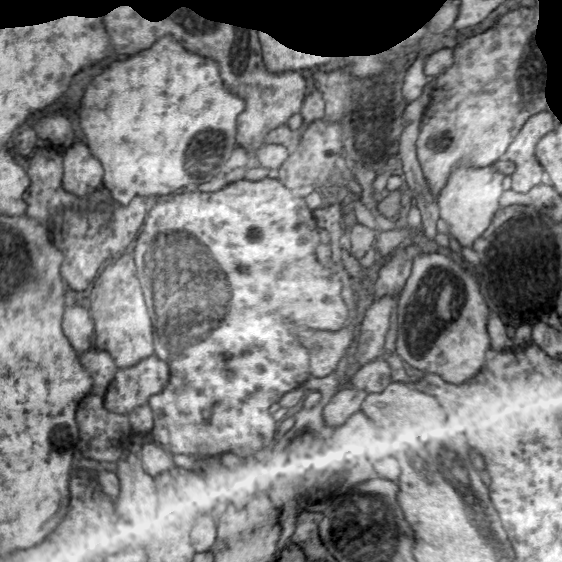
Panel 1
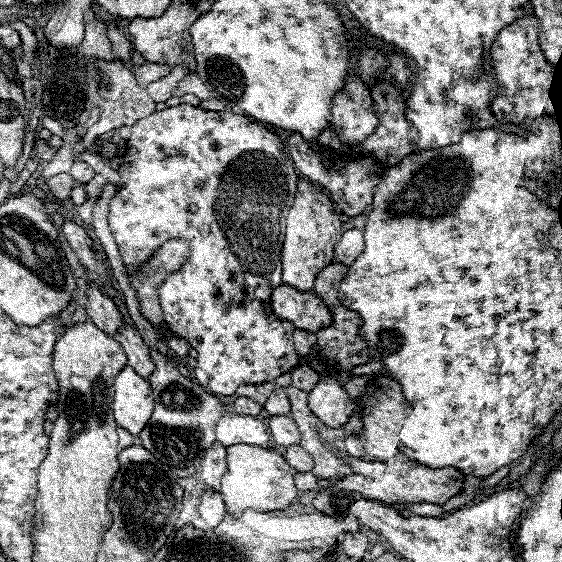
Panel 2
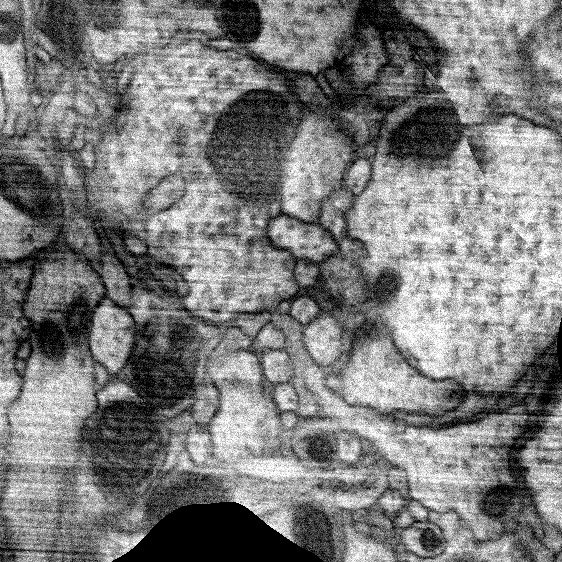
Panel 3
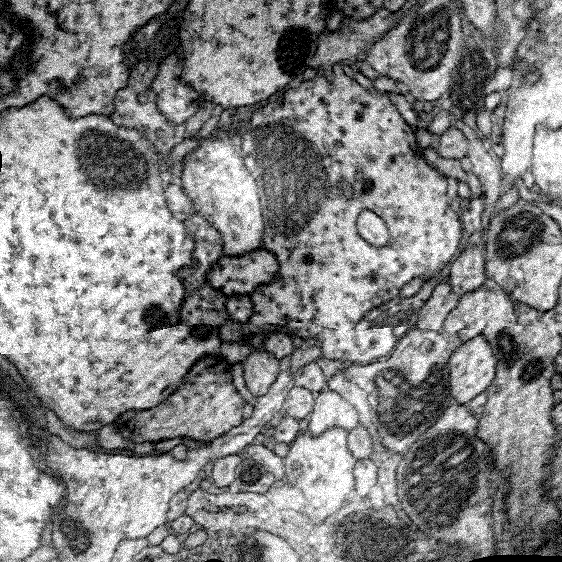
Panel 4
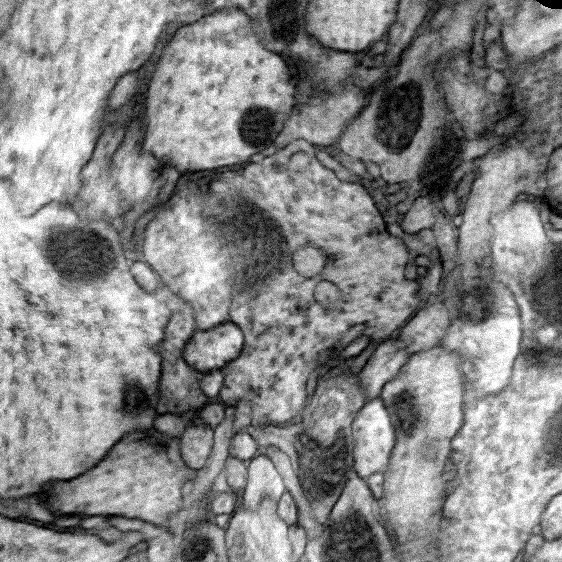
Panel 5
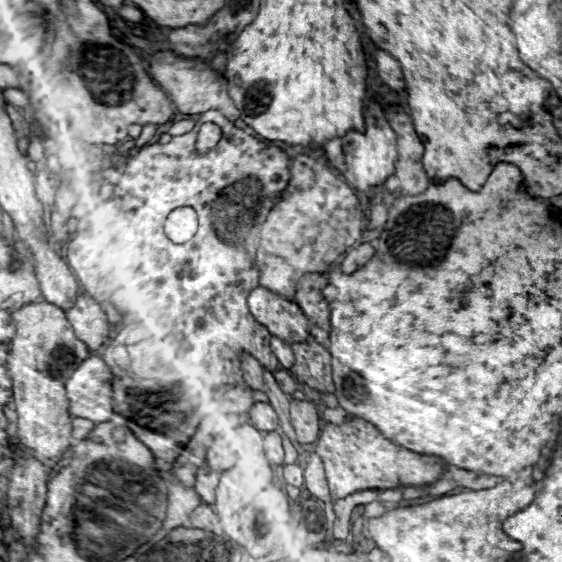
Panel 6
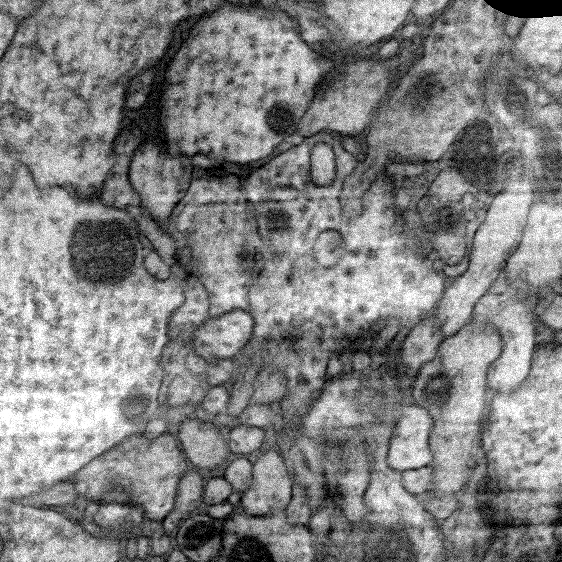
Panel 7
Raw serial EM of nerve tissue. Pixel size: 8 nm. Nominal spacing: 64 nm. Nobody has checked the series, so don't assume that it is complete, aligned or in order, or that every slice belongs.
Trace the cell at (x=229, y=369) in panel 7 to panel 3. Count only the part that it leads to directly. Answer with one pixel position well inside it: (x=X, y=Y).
(x=306, y=274)

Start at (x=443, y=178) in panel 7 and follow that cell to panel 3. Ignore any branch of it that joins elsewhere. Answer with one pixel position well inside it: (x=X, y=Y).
(x=83, y=105)

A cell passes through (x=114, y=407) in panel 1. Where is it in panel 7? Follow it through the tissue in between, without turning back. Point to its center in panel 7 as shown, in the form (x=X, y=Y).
(x=224, y=339)

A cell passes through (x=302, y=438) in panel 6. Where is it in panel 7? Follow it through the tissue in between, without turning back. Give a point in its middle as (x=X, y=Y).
(x=204, y=445)

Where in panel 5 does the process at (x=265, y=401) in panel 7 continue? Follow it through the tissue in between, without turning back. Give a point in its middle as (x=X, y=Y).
(x=243, y=413)

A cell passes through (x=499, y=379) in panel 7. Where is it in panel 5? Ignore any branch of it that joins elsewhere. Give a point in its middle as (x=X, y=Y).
(x=488, y=347)

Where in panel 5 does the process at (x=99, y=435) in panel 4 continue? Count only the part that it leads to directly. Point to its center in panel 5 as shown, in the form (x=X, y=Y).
(x=36, y=511)

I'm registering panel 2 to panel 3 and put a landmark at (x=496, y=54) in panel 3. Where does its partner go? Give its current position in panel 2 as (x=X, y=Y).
(x=466, y=66)

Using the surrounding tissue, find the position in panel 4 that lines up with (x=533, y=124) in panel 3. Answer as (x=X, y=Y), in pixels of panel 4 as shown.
(x=23, y=107)

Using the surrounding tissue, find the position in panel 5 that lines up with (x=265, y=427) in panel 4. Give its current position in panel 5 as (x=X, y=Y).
(x=206, y=500)

